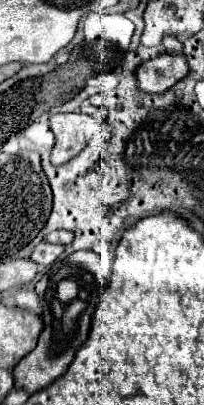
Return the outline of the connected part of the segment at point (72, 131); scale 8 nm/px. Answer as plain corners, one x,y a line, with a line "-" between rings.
52,114
50,116
50,130
56,136
56,144
50,154
50,162
54,166
64,164
78,156
92,136
102,128
94,116
88,114

